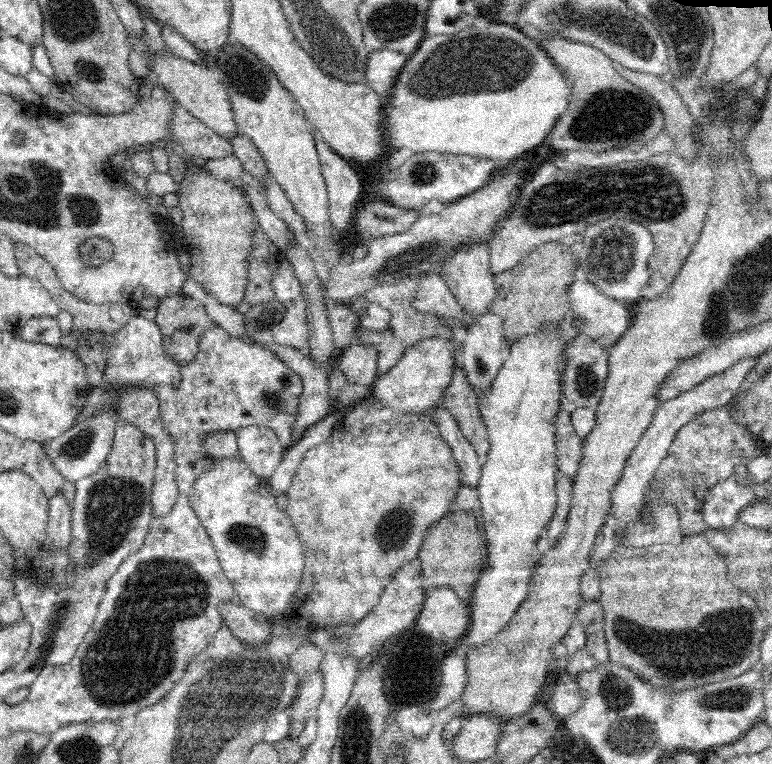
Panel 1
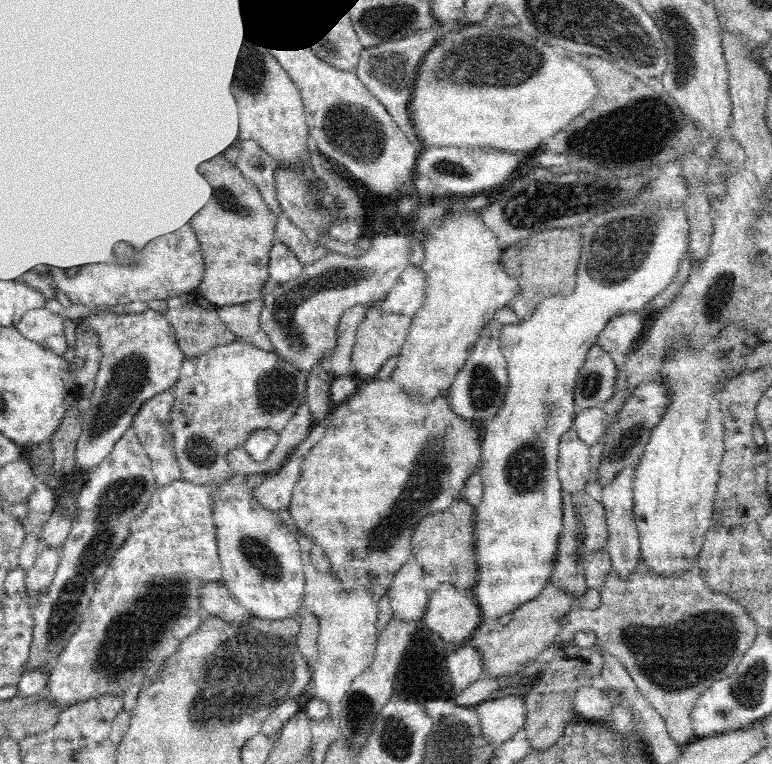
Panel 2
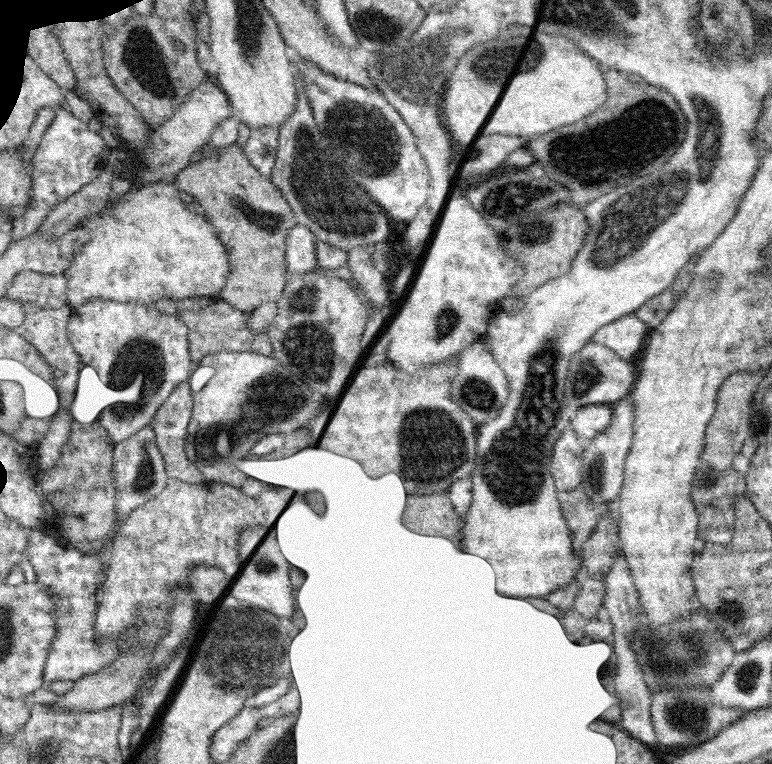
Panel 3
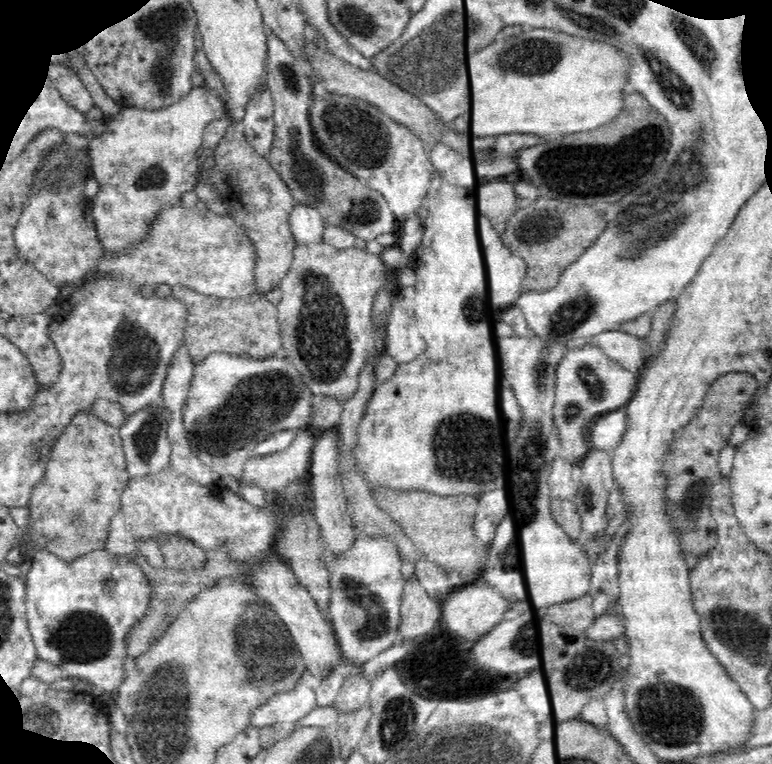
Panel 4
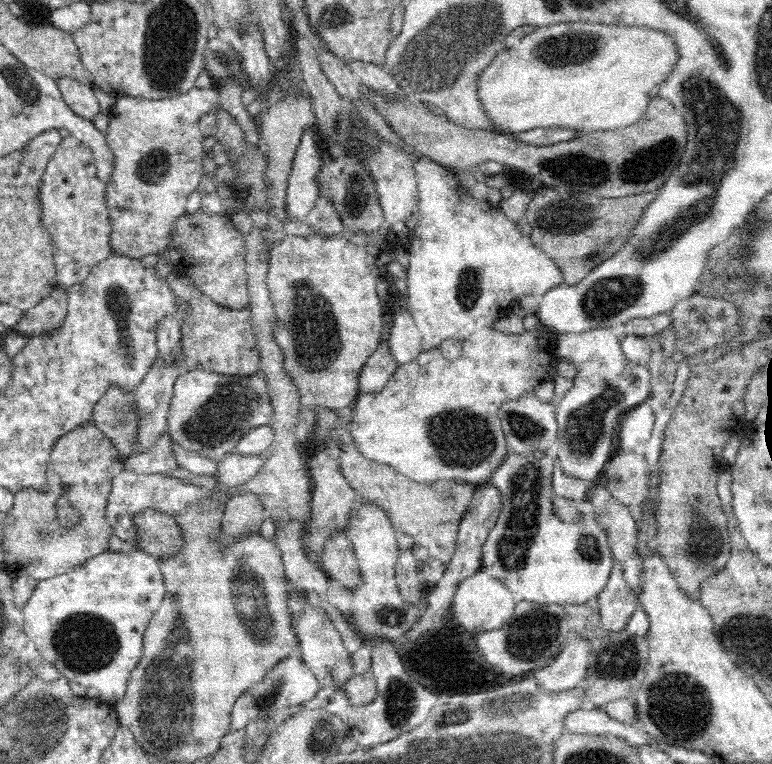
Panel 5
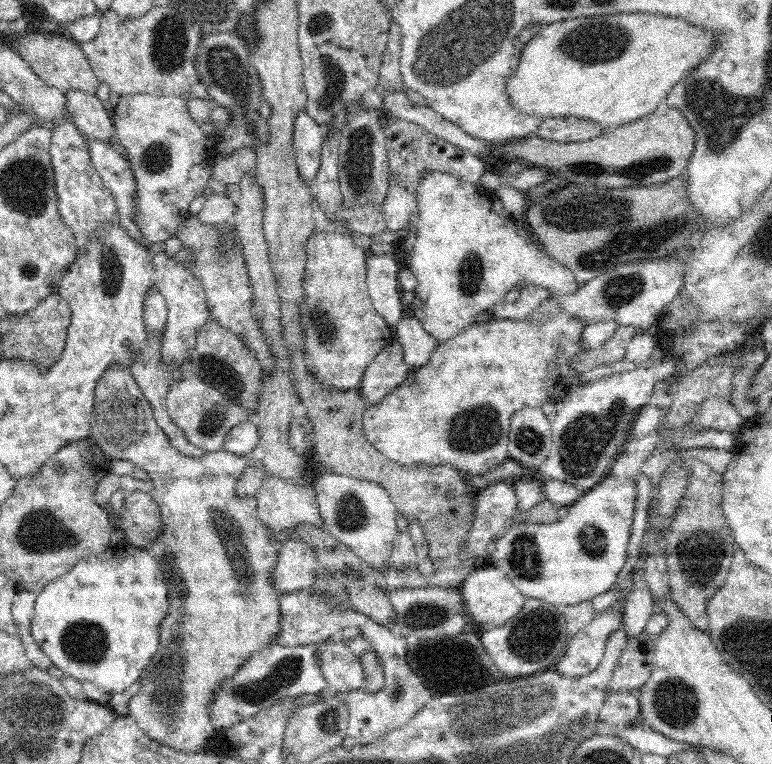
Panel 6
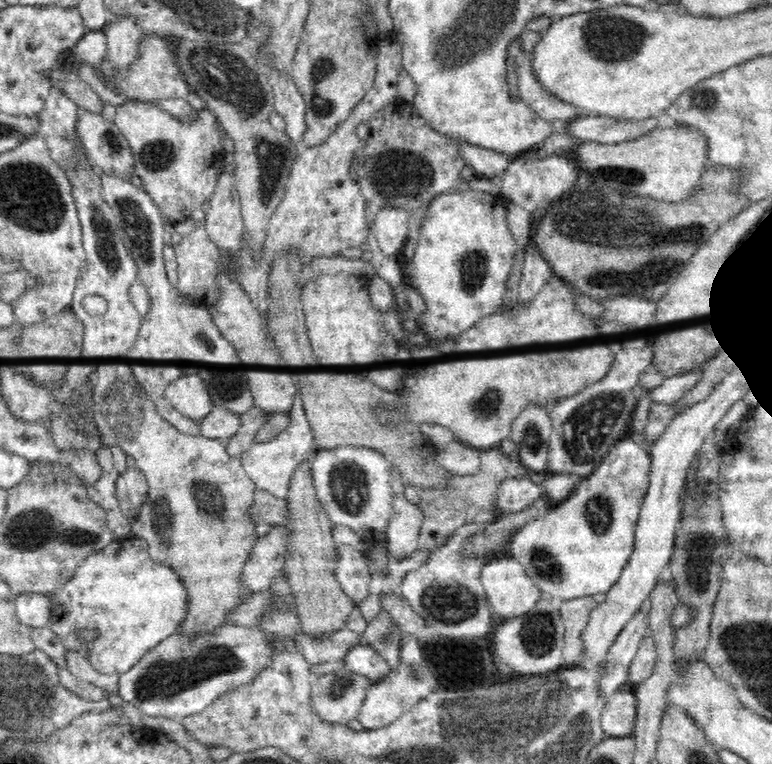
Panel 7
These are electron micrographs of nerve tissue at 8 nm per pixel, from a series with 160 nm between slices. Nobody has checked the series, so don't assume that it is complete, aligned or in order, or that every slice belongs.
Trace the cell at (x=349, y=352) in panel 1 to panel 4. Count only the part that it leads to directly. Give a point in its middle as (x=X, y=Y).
(x=403, y=341)

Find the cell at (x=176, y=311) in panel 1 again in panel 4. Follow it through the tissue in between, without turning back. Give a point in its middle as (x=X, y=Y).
(x=248, y=326)

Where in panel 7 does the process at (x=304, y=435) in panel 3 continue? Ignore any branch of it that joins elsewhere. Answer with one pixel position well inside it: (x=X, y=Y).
(x=197, y=518)

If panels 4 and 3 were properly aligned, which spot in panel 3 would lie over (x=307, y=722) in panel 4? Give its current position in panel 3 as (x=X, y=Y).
(x=291, y=704)

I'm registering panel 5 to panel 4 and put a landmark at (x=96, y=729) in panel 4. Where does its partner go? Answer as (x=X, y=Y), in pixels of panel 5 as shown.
(x=101, y=734)

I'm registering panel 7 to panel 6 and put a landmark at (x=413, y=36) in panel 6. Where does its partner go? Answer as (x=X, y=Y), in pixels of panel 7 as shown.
(x=416, y=30)

